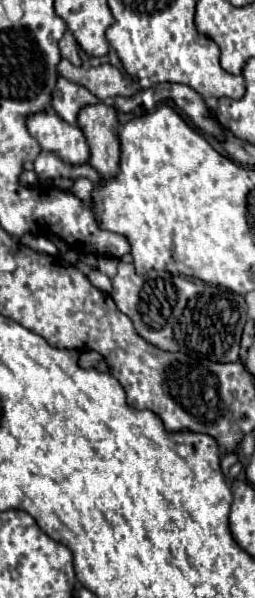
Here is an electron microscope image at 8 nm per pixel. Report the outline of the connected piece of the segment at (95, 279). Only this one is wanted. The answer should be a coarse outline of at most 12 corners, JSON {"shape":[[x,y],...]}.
{"shape":[[98,270],[90,272],[90,282],[98,290],[112,292],[112,282]]}

